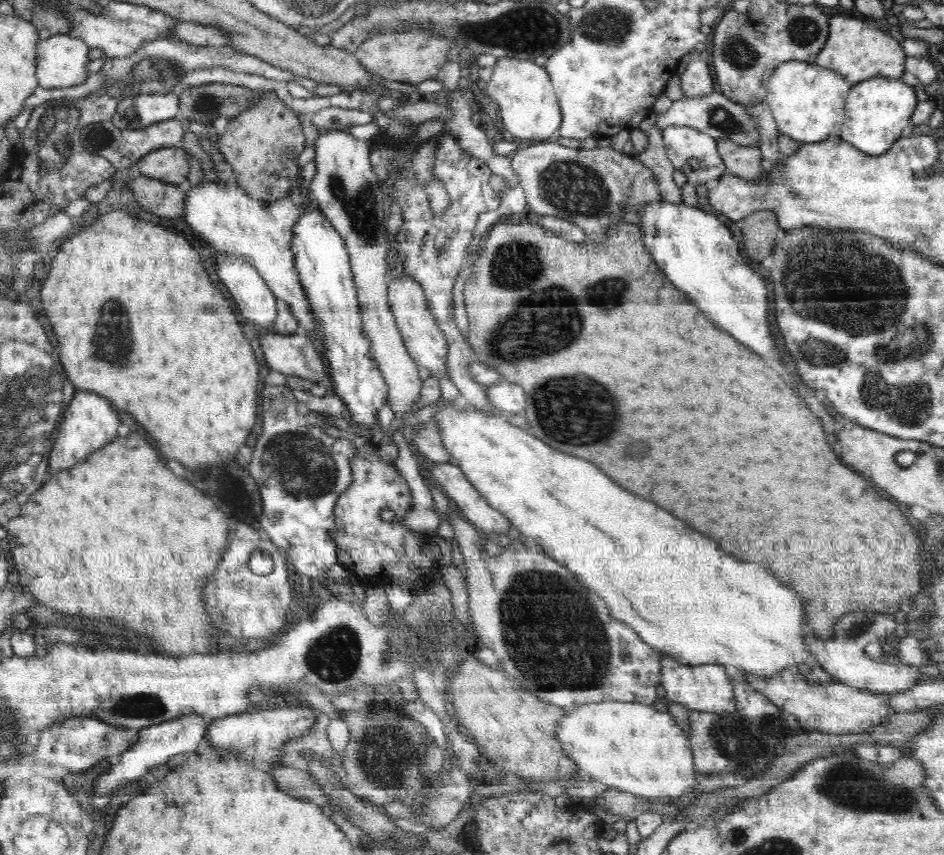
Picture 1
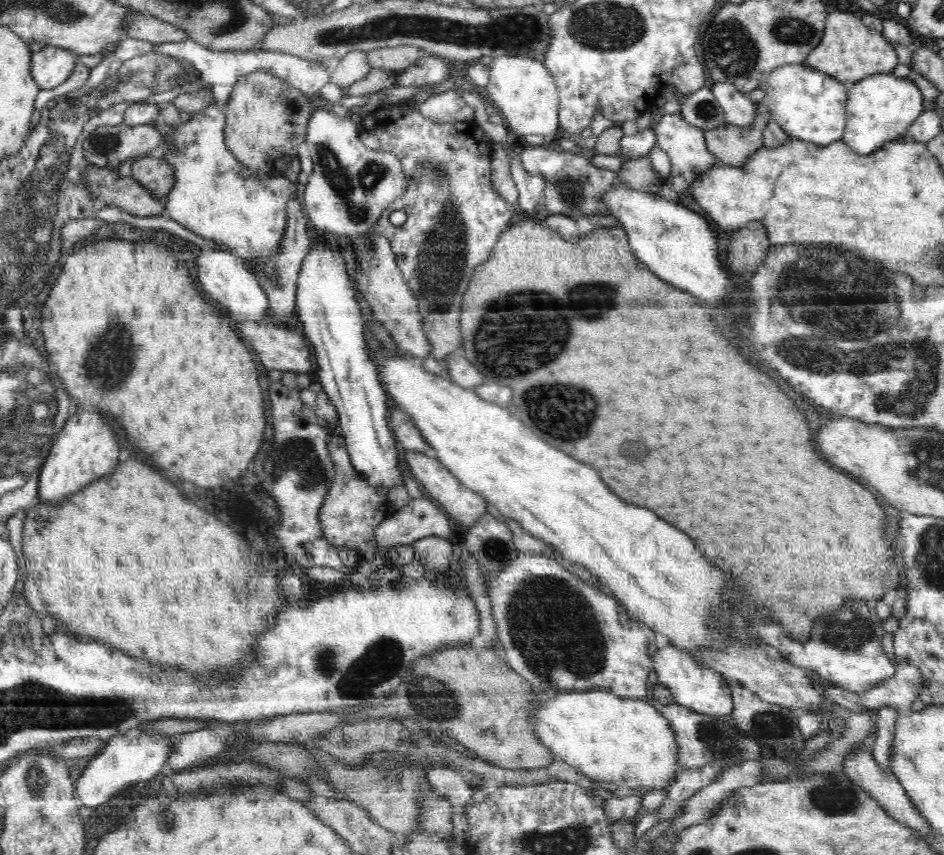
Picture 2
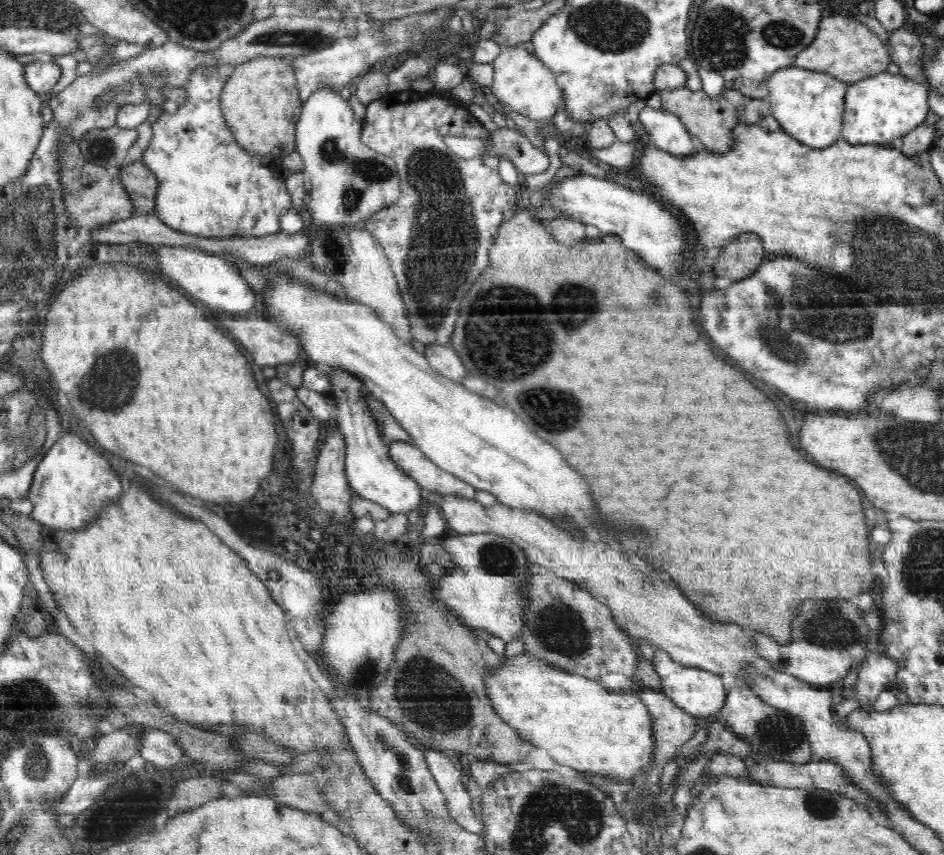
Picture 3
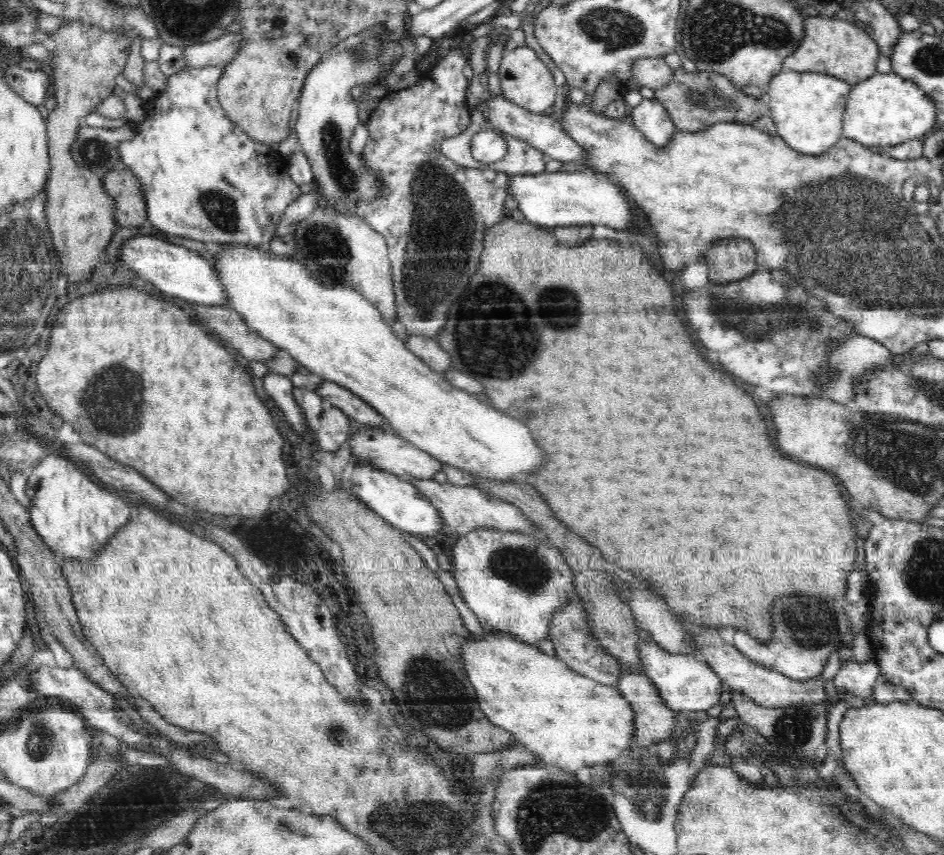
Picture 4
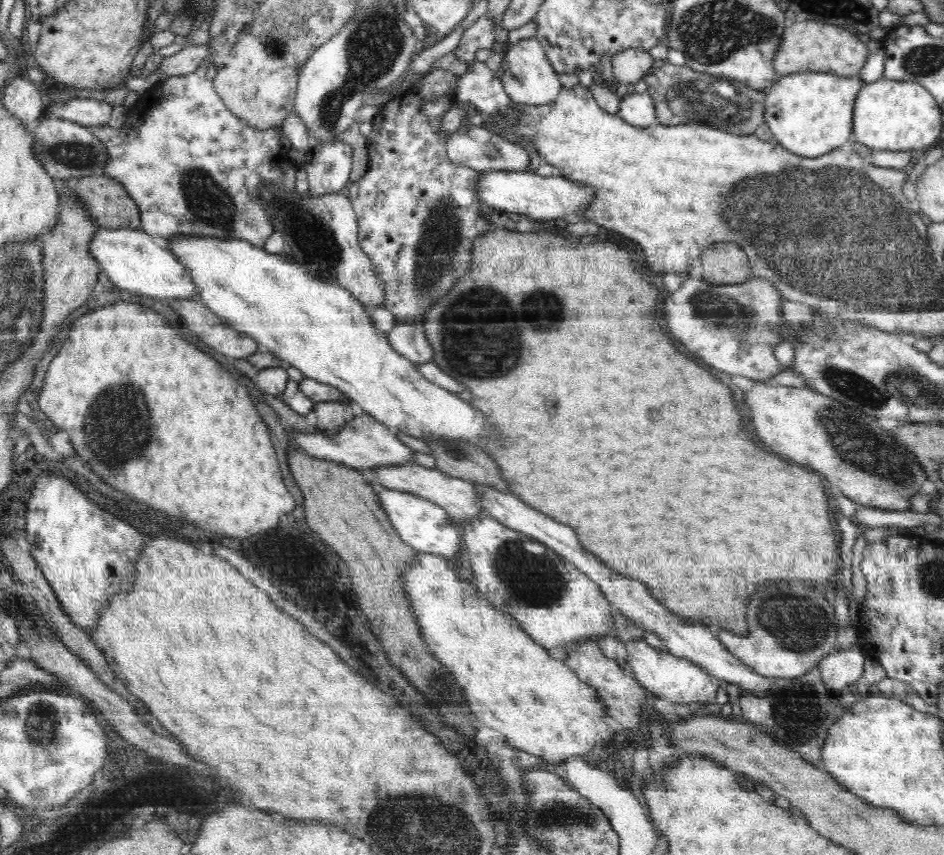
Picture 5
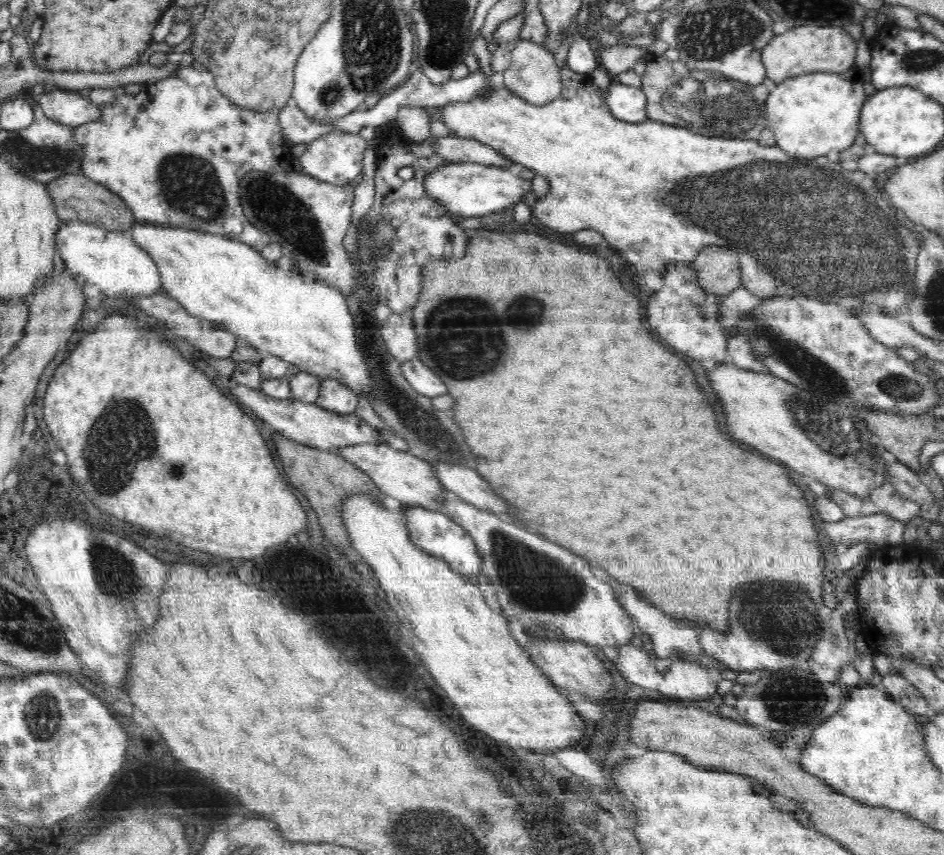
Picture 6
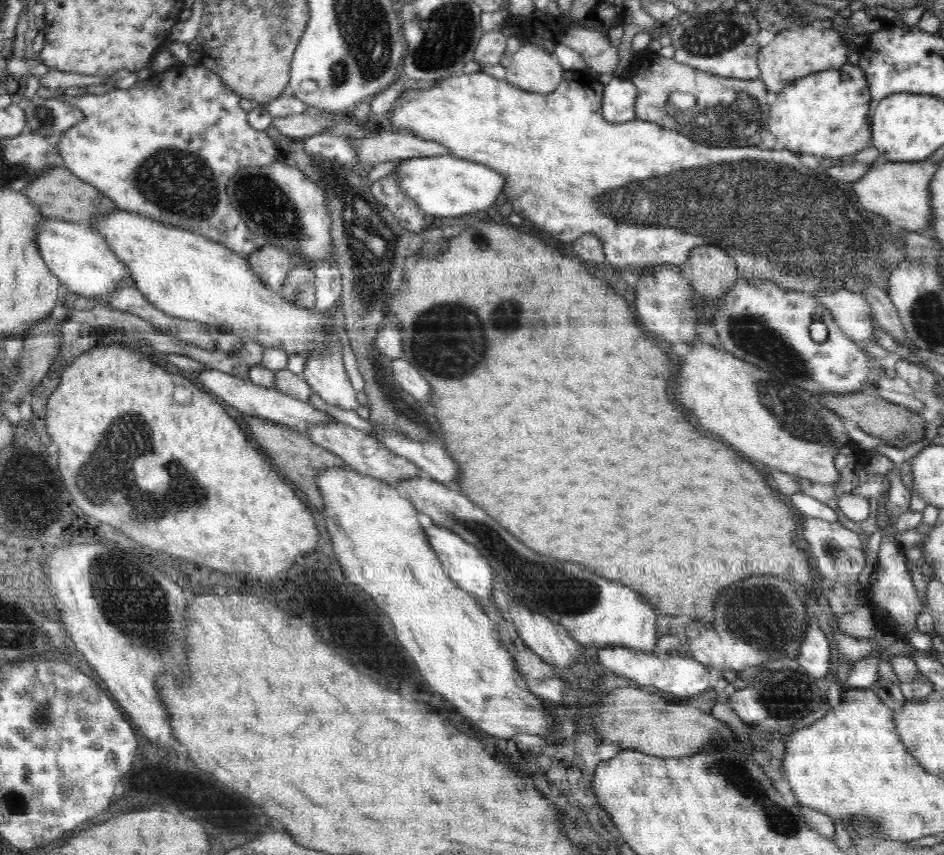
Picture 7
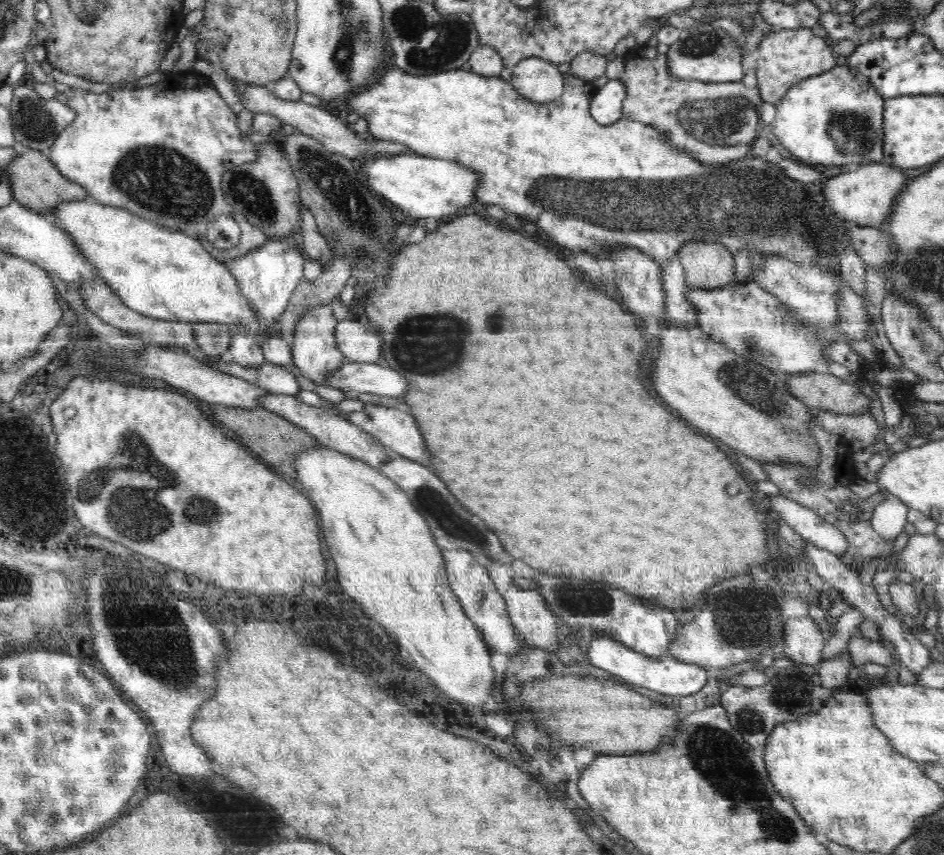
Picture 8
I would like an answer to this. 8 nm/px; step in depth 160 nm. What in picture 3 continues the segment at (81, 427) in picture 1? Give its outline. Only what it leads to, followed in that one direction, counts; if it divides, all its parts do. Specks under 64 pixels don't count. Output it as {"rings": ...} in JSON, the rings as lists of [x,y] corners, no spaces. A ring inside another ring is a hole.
{"rings":[[[74,432],[64,433],[42,457],[35,470],[27,497],[33,504],[32,518],[46,528],[71,529],[86,528],[108,500],[118,500],[122,494],[120,480],[114,476],[110,462],[90,448],[82,436]]]}

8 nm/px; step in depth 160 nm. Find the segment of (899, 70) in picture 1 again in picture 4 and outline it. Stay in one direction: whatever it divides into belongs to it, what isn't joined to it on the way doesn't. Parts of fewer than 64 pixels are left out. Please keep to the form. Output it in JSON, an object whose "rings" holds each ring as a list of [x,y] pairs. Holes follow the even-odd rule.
{"rings":[[[808,17],[805,24],[806,36],[800,46],[785,58],[784,71],[818,72],[844,80],[851,86],[862,80],[870,79],[877,73],[876,65],[881,53],[876,41],[866,32],[852,26],[851,19],[846,21],[838,17]]]}

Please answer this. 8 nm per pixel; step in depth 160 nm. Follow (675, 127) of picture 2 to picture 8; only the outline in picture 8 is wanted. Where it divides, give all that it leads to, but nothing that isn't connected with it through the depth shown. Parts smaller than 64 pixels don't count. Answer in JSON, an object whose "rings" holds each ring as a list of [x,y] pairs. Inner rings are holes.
{"rings":[[[609,80],[598,89],[590,104],[590,114],[596,122],[603,125],[612,124],[624,118],[622,108],[626,98],[626,87],[620,80]]]}

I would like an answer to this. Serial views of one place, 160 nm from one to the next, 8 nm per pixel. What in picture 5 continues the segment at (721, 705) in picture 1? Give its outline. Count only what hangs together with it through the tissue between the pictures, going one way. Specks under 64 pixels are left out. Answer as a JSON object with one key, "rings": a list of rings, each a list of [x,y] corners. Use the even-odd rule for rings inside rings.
{"rings":[[[645,640],[626,641],[627,650],[626,662],[627,666],[632,668],[635,679],[644,687],[646,691],[652,691],[656,696],[672,703],[688,705],[690,702],[714,703],[716,700],[716,692],[720,688],[721,679],[712,676],[706,669],[694,664],[686,658],[678,658],[672,656],[665,649],[658,651],[654,647],[648,645]]]}

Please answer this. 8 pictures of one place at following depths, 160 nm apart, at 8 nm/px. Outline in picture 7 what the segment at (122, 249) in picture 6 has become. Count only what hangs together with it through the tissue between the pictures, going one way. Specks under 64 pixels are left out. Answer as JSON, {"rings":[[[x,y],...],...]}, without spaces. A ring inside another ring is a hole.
{"rings":[[[45,219],[37,228],[37,248],[50,272],[66,284],[69,292],[87,298],[108,294],[131,282],[126,265],[117,260],[108,243],[90,225],[78,221]]]}

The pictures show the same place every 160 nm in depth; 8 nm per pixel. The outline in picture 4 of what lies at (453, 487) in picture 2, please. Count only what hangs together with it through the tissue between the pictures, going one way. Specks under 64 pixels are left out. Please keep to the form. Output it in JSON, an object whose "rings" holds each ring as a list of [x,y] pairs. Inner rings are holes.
{"rings":[[[368,427],[361,431],[358,430],[347,442],[351,452],[351,462],[369,460],[374,468],[380,468],[384,472],[392,472],[396,476],[406,475],[412,479],[432,479],[436,472],[442,470],[442,462],[392,430]]]}

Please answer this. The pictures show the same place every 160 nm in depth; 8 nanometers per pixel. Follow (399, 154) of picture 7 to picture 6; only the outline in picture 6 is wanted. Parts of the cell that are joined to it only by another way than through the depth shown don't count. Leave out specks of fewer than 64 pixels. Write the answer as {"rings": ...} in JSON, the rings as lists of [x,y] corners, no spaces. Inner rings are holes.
{"rings":[[[444,136],[433,144],[433,152],[455,163],[476,163],[486,166],[514,168],[508,156],[502,156],[496,148],[478,143],[478,140],[465,137]]]}

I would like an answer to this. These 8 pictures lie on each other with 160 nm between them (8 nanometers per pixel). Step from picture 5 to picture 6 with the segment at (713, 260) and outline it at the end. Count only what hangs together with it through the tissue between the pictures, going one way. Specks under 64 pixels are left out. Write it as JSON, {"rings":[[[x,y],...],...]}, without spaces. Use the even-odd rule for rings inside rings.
{"rings":[[[709,245],[689,265],[695,269],[697,281],[706,292],[729,295],[741,287],[742,261],[731,249]]]}

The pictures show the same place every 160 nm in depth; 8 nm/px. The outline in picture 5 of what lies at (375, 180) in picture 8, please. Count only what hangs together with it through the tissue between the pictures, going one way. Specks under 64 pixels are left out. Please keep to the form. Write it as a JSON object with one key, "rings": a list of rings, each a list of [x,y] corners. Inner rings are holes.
{"rings":[[[490,171],[481,174],[480,198],[482,206],[494,214],[505,216],[508,213],[517,212],[525,216],[532,216],[538,220],[548,218],[560,218],[566,214],[578,214],[584,212],[588,202],[594,198],[593,185],[582,184],[581,181],[567,180],[560,176],[552,175],[552,178],[542,178],[537,173],[530,171]]]}

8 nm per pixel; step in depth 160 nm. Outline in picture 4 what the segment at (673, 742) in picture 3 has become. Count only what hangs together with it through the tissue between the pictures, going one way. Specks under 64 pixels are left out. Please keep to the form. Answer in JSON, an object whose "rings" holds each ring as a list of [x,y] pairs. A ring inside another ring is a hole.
{"rings":[[[628,670],[626,673],[622,673],[615,685],[615,688],[633,707],[635,735],[632,744],[640,749],[647,747],[654,750],[657,744],[670,737],[676,724],[676,715],[679,712],[666,706],[666,703],[658,696],[658,689],[654,687],[652,680],[643,672]]]}

